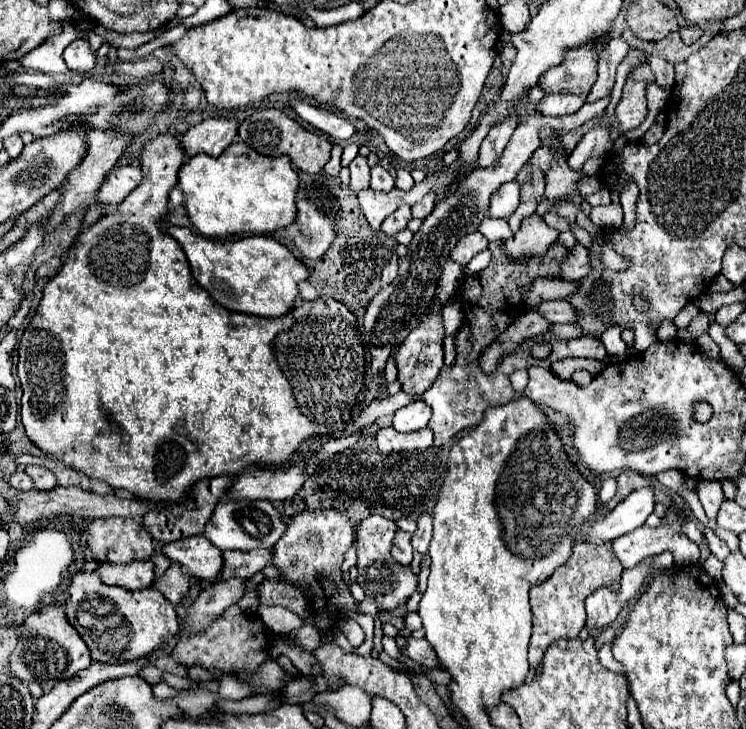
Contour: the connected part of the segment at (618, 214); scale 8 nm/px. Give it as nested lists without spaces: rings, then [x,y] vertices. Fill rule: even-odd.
[[[601,205],[592,208],[589,215],[591,221],[600,229],[619,228],[623,223],[623,210],[620,205]]]

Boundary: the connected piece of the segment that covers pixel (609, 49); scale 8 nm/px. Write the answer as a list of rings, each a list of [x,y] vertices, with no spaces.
[[[621,36],[611,38],[603,46],[603,50],[599,52],[599,76],[587,96],[587,102],[595,102],[595,100],[611,94],[611,88],[615,84],[615,70],[617,70],[619,62],[627,56],[627,50],[629,50],[629,44]]]

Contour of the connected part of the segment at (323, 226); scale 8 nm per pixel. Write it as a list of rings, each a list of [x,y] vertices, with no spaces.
[[[297,200],[297,218],[285,232],[299,256],[311,260],[319,260],[335,238],[333,222],[307,200]]]

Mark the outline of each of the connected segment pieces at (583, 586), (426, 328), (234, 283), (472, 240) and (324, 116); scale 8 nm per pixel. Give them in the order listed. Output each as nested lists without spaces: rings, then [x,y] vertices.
[[[579,542],[573,546],[573,554],[567,564],[559,566],[545,582],[531,588],[531,612],[533,612],[533,634],[529,642],[529,666],[535,670],[545,650],[559,638],[577,638],[585,626],[585,598],[599,588],[619,590],[621,564],[611,556],[611,544],[591,546]]]
[[[431,312],[431,314],[425,314],[419,326],[411,330],[409,336],[403,340],[403,344],[395,352],[395,360],[397,360],[397,370],[399,370],[399,382],[403,384],[405,392],[421,396],[427,388],[431,388],[433,380],[437,378],[443,366],[443,338],[445,338],[443,316],[441,312]]]
[[[181,226],[167,228],[167,234],[181,244],[199,286],[203,286],[215,302],[231,312],[265,318],[283,316],[293,308],[295,298],[299,296],[297,284],[309,276],[305,264],[299,262],[283,244],[269,236],[247,236],[231,242],[221,242],[193,234],[189,228]]]
[[[471,232],[471,234],[467,234],[465,238],[461,238],[455,244],[455,248],[451,250],[451,260],[455,260],[461,266],[465,266],[465,264],[469,264],[469,260],[473,256],[477,256],[483,250],[487,250],[487,244],[489,242],[487,242],[487,238],[481,232]]]
[[[293,100],[291,102],[291,108],[305,120],[309,122],[311,126],[315,126],[317,130],[329,134],[331,138],[335,140],[349,140],[355,132],[353,124],[341,116],[337,116],[335,112],[327,112],[327,110],[321,110],[317,106],[311,106],[309,102],[303,102],[303,100]]]

